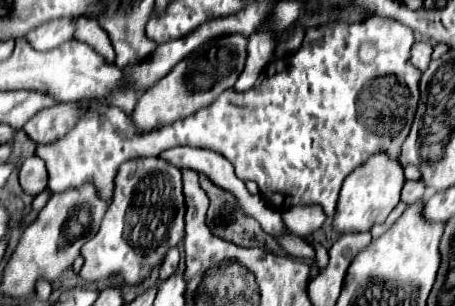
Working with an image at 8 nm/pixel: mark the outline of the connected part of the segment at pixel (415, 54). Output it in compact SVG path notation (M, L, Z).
M416 41L412 47L412 63L414 67L418 67L420 71L426 71L428 63L430 63L430 55L432 55L434 43L430 41Z

